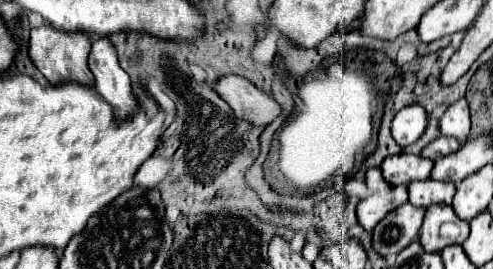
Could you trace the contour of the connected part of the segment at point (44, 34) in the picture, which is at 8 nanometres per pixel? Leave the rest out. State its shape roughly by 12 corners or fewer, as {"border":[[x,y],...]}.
{"border":[[54,26],[30,32],[30,60],[52,84],[94,88],[90,40]]}

